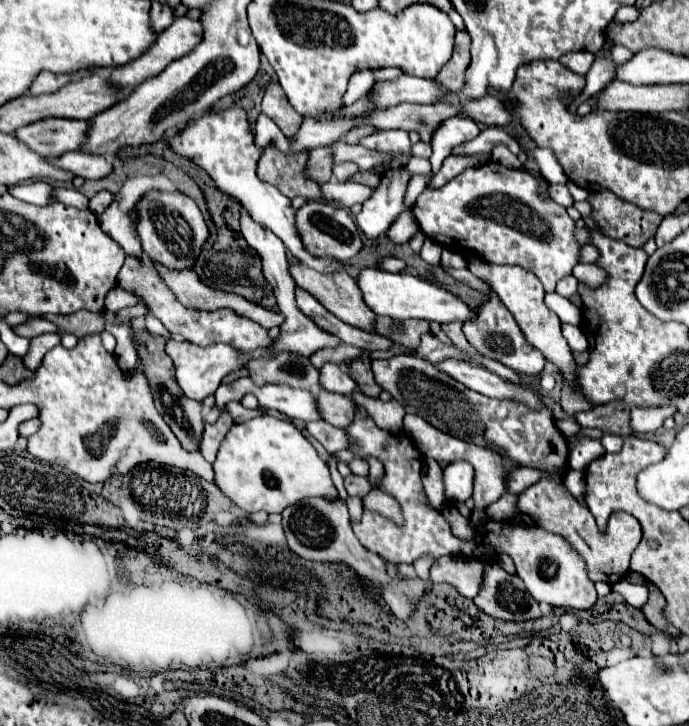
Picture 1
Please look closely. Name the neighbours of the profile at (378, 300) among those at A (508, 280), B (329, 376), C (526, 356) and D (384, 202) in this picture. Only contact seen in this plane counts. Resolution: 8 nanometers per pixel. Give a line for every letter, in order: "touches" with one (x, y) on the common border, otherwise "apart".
A: apart
B: apart
C: touches (475, 319)
D: apart

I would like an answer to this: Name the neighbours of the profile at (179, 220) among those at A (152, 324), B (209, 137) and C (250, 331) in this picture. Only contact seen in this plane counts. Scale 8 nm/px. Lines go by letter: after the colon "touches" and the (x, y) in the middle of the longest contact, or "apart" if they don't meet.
A: apart
B: apart
C: touches (148, 258)

